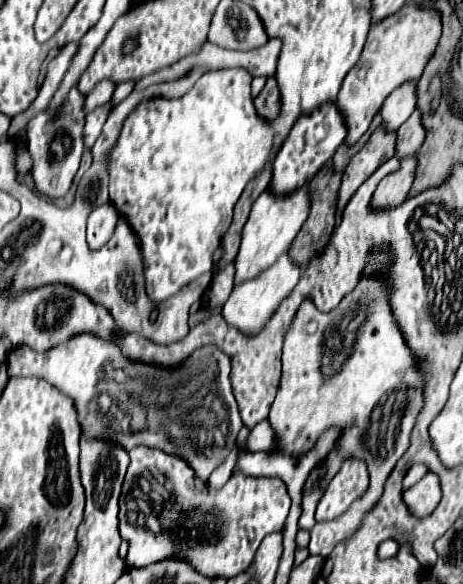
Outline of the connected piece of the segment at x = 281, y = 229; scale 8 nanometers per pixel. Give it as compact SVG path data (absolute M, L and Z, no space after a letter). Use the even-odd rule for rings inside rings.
M302 188L294 196L288 196L288 200L272 200L272 196L268 196L268 192L262 192L258 196L258 200L252 206L250 218L242 230L240 252L234 260L234 268L236 268L234 284L236 286L240 286L244 280L256 278L262 270L266 270L268 266L278 262L278 258L288 252L292 240L296 238L302 222L308 216L308 208L310 208L308 188Z

